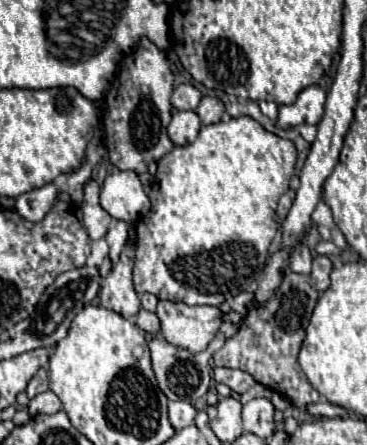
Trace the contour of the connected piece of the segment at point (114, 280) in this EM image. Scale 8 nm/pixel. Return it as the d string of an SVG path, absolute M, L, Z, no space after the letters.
M127 244L121 252L121 260L113 266L111 274L103 278L99 290L101 306L121 314L123 318L135 318L137 312L141 310L141 302L137 292L133 290L133 280L131 280L133 258L135 258L135 246Z

